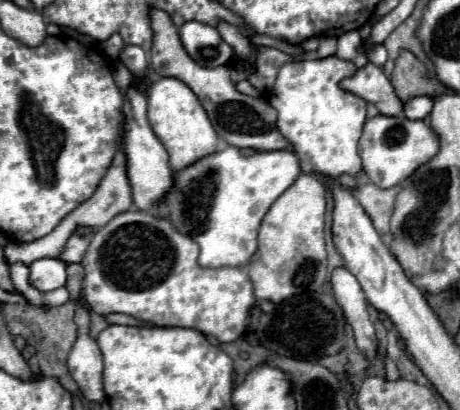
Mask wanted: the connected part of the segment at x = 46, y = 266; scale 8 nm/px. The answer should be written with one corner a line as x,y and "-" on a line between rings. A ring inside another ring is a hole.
38,259
30,265
30,283
40,291
66,287
66,263
60,259

